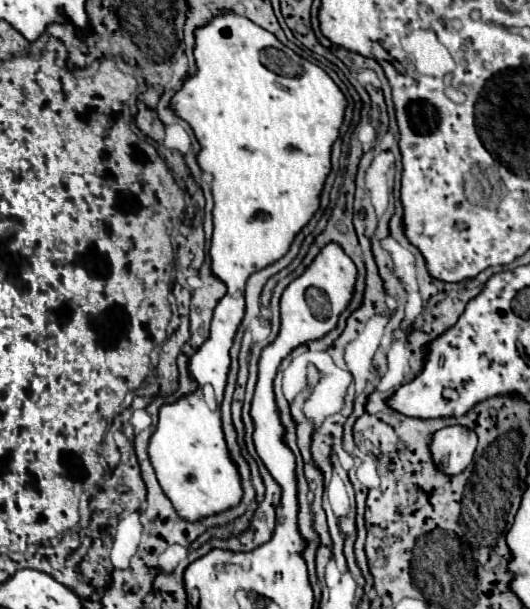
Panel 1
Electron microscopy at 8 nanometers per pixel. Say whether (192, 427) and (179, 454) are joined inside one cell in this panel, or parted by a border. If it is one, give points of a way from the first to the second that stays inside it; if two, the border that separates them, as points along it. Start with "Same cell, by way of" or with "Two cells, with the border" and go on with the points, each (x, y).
Same cell, by way of (184, 441)

